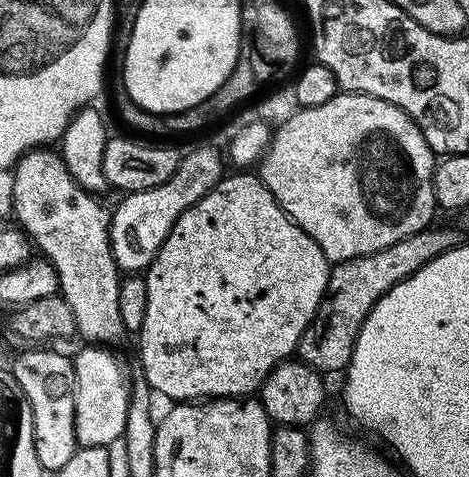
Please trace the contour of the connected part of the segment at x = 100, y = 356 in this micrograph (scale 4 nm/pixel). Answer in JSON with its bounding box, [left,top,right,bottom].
[72,345,131,447]

